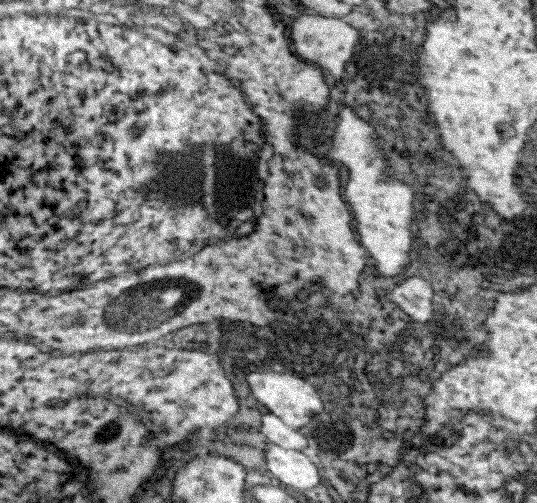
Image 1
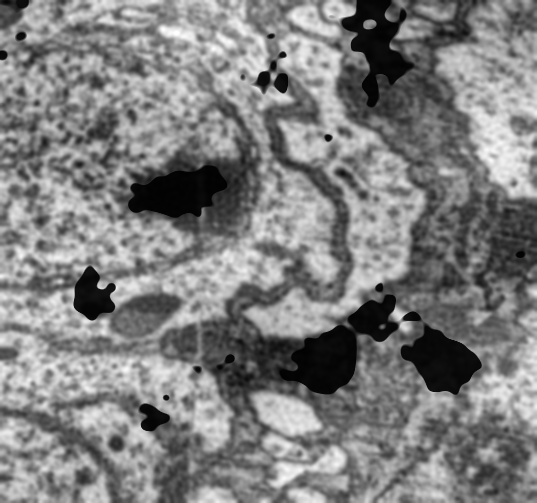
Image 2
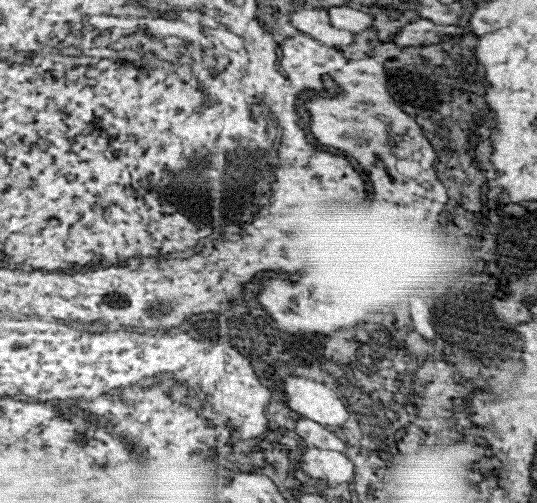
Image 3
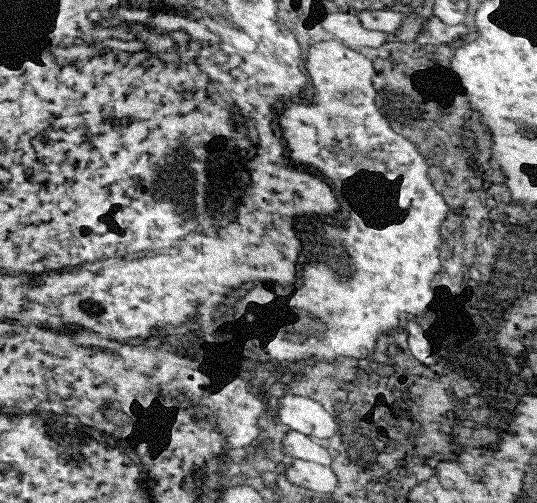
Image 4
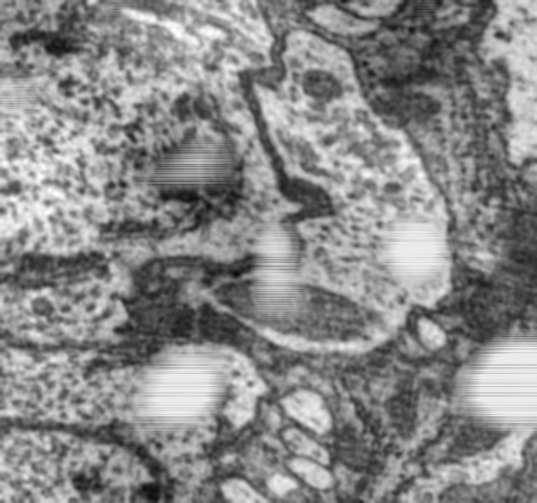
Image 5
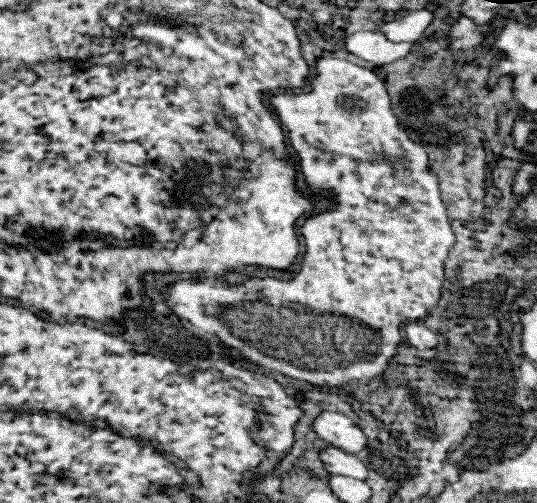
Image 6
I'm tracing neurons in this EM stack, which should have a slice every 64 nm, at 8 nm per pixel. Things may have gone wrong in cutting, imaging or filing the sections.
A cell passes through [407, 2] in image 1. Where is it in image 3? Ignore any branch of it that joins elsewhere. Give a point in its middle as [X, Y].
[420, 33]

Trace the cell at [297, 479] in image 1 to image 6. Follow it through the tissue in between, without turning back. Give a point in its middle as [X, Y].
[353, 492]

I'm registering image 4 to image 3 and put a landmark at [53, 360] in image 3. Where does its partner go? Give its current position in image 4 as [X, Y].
[34, 369]

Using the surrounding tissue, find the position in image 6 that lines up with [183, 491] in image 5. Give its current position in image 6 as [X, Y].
[202, 486]

